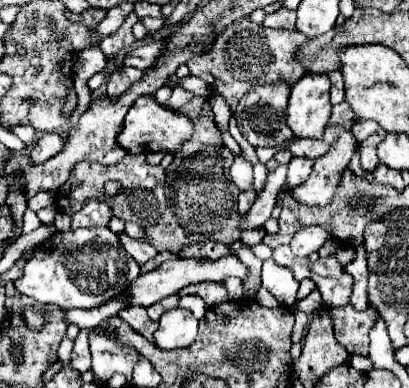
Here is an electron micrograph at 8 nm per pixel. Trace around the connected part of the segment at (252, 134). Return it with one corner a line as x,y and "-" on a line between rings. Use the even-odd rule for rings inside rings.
276,83
272,87
254,87
250,89
236,107
236,119
238,127
244,135
244,139
252,147
272,147
276,143
282,143
284,139
292,137
292,131
286,127
286,103
288,103
290,85
288,83

